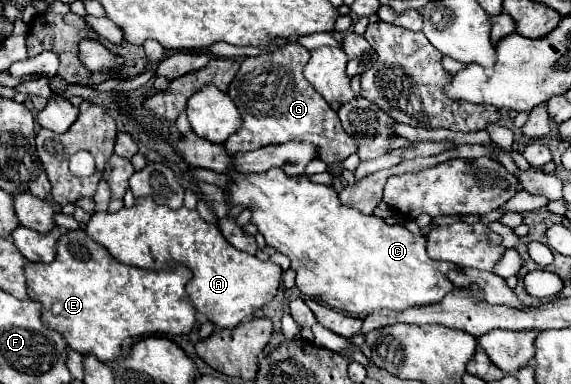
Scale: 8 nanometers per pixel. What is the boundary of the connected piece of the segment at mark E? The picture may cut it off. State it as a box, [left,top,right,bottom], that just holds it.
[26,231,196,361]

